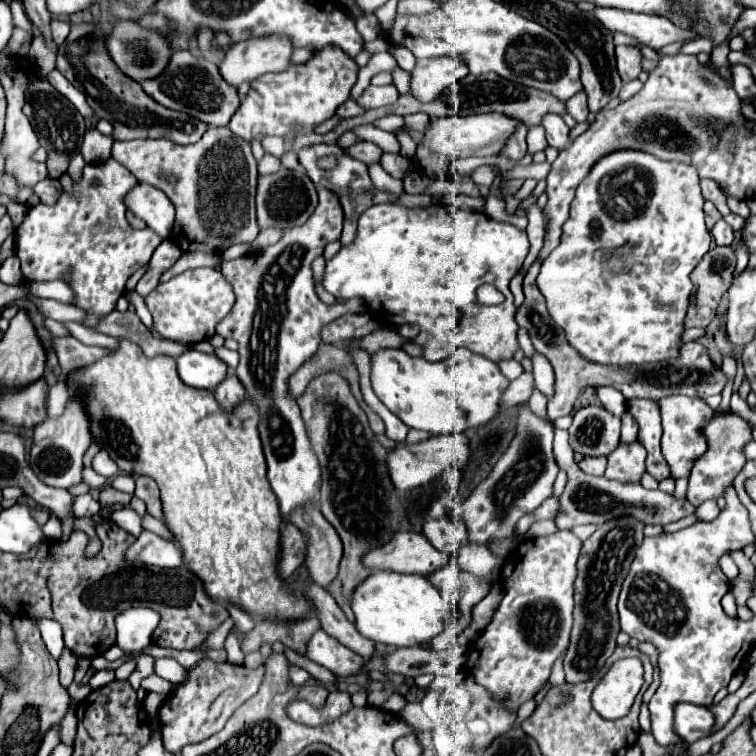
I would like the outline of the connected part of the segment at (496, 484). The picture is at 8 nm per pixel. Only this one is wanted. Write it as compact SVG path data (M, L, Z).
M527 403L517 405L515 435L507 451L499 457L489 477L485 477L471 495L457 507L455 519L467 527L467 543L489 545L495 539L505 539L515 535L517 521L533 513L547 497L553 493L553 481L557 477L557 463L551 449L553 443L553 423L535 415Z

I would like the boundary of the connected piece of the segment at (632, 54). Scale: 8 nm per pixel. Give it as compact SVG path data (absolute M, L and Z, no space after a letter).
M617 45L615 47L615 59L617 59L617 71L623 81L637 79L641 73L641 49L635 45Z

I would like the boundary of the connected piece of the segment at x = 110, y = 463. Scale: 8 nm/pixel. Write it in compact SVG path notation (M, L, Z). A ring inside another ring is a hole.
M99 451L95 457L93 457L93 463L91 463L93 467L95 467L95 471L99 473L99 475L103 475L103 477L107 477L107 479L111 479L111 477L115 477L117 475L117 471L119 471L119 467L115 465L115 461L107 455L107 451Z

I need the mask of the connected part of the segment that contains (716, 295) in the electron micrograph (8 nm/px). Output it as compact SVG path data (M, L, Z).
M713 247L691 273L695 295L687 309L685 327L707 327L721 303L721 297L733 283L735 251L733 247Z

